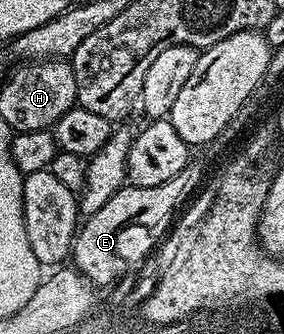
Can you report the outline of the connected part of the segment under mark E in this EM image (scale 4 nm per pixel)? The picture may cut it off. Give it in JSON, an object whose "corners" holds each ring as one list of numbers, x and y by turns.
{"corners":[[190,160,183,172,179,172,179,176,163,184,122,186,115,192,115,196,111,196,111,200,107,200,107,204,103,204,103,208,99,208,99,212,88,215,80,225,73,240,72,265,97,288,109,286,112,282,127,277,144,262,146,265,147,259,166,237,175,215,186,205,187,200,198,193,204,174,205,170,197,160]]}

